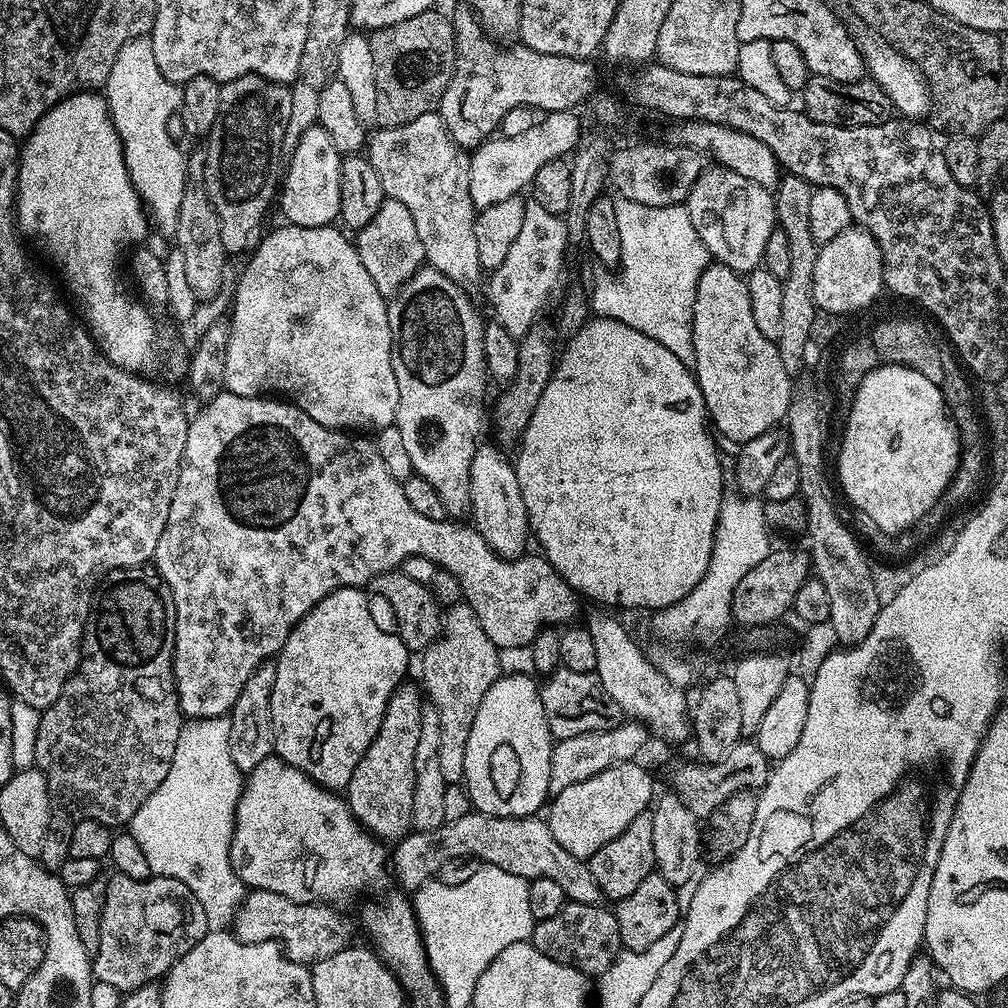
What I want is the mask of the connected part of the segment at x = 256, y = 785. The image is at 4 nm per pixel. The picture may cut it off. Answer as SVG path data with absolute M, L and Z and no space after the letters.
M273 754L268 756L262 762L258 762L258 766L250 773L247 773L246 779L242 784L240 801L236 807L236 825L232 831L232 841L230 842L230 862L234 866L234 874L238 874L238 878L249 889L261 888L262 890L270 890L274 894L282 894L282 898L290 898L299 904L331 904L335 905L336 900L344 900L351 892L360 892L364 888L364 884L368 884L371 880L376 880L384 872L384 863L387 865L390 860L389 853L384 853L385 845L377 840L372 833L368 832L356 822L354 814L348 808L347 799L343 795L337 794L335 791L316 784L302 770L298 770L294 766L290 766L287 762L280 759L279 756Z

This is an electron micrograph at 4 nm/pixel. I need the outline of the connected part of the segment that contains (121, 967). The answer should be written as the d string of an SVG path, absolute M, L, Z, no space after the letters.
M112 874L106 880L106 906L102 906L102 938L98 941L98 954L92 962L92 975L107 982L122 994L133 992L138 986L159 981L168 971L208 933L206 914L198 898L178 878L151 876L148 880L126 878Z

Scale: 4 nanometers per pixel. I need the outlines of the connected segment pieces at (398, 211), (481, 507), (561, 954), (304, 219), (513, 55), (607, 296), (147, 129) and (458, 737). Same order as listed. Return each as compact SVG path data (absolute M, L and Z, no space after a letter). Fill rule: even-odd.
M385 198L378 206L378 214L366 222L366 226L355 233L354 243L366 274L374 278L374 286L385 298L396 295L396 291L425 263L422 238L418 238L418 226L414 226L414 214L402 206L402 202Z
M481 443L470 462L471 523L486 538L486 542L502 558L517 560L529 551L530 529L526 502L522 502L522 490L518 486L516 470L499 447ZM492 447L492 448L491 448ZM504 455L504 456L503 456ZM472 516L472 517L471 517Z
M566 902L558 914L535 921L530 942L539 952L546 954L546 958L554 958L554 962L562 962L562 966L574 966L574 970L583 976L598 978L610 970L614 958L622 951L615 911L604 907Z
M319 126L308 128L298 140L292 156L287 157L286 171L278 189L278 208L287 223L294 226L329 226L340 214L340 187L342 154L330 142L330 134Z
M471 10L451 13L450 19L456 35L456 69L450 86L446 86L446 94L442 94L438 111L450 138L458 148L474 150L483 144L501 127L503 118L515 107L526 106L544 114L571 112L579 109L579 104L596 88L596 68L591 59L574 60L552 54L538 54L538 50L523 46L501 46L486 31L480 17Z
M624 200L620 226L617 276L604 276L590 288L590 308L607 320L617 320L662 342L674 358L694 365L692 307L698 278L710 263L708 247L698 238L684 204L659 208Z
M148 36L126 42L110 66L110 78L102 92L108 101L114 126L124 147L124 157L128 173L136 191L140 193L150 220L162 231L175 233L178 226L178 210L182 206L182 190L186 182L185 153L180 153L178 145L168 133L168 123L180 111L181 85L170 82L158 70L154 62L154 46Z
M466 602L449 604L443 609L440 634L424 649L420 660L420 676L427 701L438 710L438 722L442 730L442 747L438 758L442 758L442 778L450 786L459 785L464 779L466 742L470 742L470 726L474 726L474 714L486 698L486 690L502 675L500 669L501 649L486 638L478 614Z

